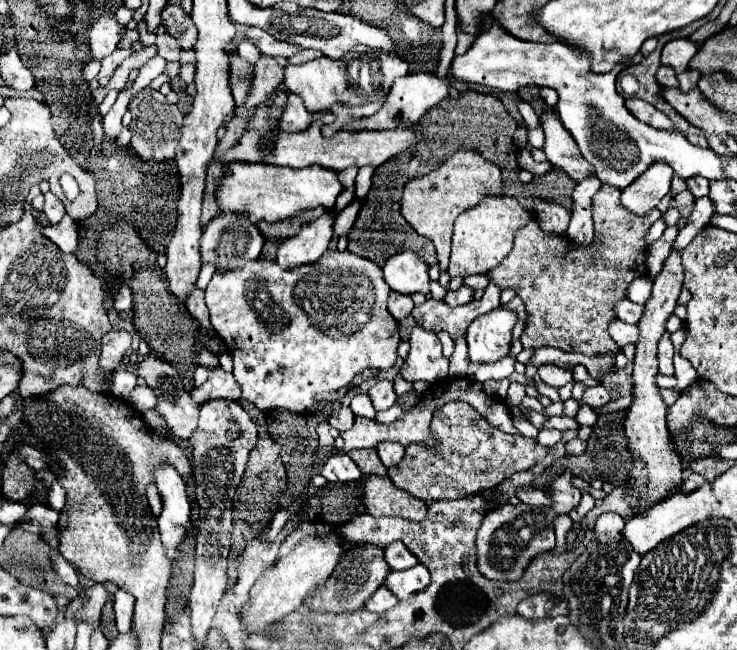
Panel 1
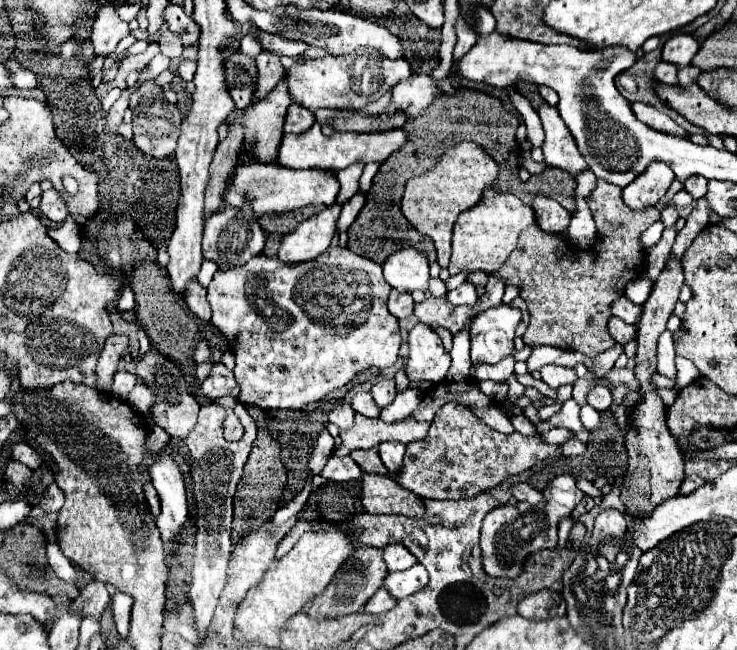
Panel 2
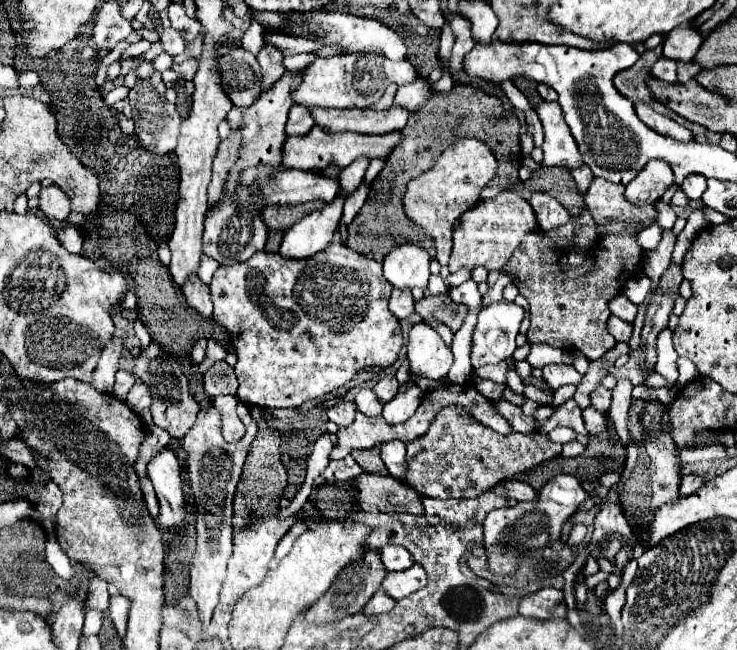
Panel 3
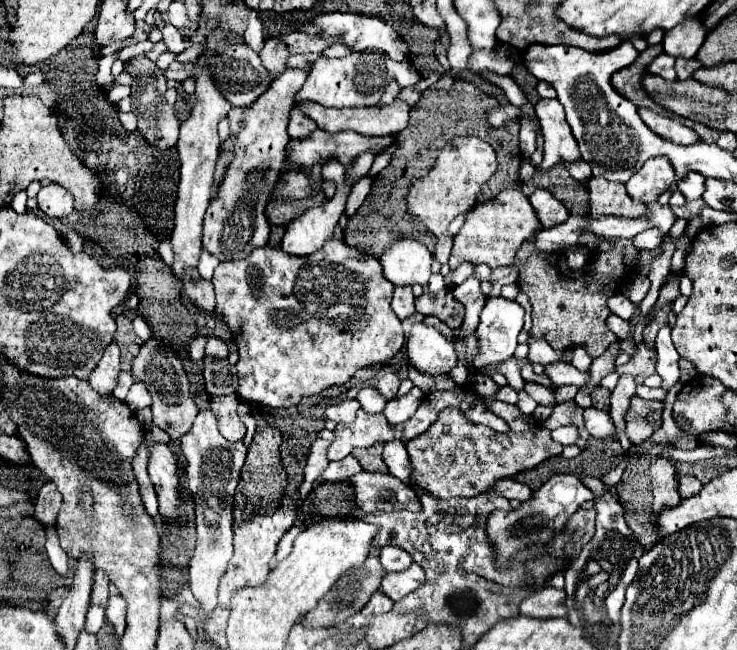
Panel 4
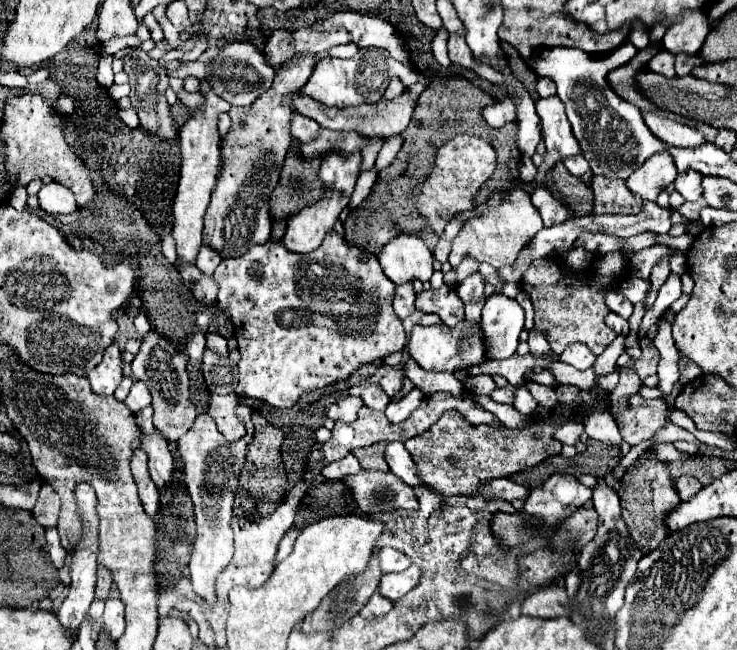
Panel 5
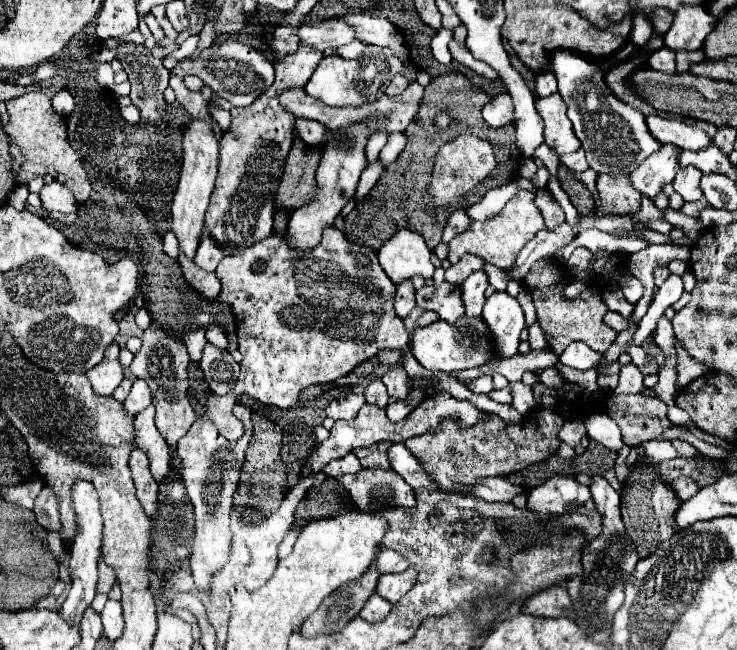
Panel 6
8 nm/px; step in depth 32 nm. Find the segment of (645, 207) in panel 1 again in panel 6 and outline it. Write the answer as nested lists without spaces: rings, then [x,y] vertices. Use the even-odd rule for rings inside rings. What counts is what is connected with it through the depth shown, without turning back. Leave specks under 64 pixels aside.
[[[662,144],[660,150],[648,156],[648,160],[644,160],[632,172],[632,186],[654,200],[662,186],[672,182],[676,172],[680,170],[680,152],[682,148],[678,148],[676,144]]]

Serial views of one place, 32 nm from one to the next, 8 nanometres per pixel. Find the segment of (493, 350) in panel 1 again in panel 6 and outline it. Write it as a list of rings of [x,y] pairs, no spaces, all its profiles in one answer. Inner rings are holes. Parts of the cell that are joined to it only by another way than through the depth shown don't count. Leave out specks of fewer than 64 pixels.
[[[496,290],[492,296],[486,298],[482,318],[496,340],[496,352],[500,352],[502,358],[516,356],[520,332],[526,328],[524,312],[518,300],[504,290]]]

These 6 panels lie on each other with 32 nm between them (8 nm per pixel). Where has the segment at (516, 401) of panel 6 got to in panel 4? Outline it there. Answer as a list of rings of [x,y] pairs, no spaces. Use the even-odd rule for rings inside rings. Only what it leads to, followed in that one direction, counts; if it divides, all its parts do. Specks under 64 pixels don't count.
[[[520,390],[520,392],[518,392],[518,402],[516,402],[516,406],[520,408],[520,412],[522,412],[522,414],[532,416],[532,412],[534,412],[534,408],[536,408],[538,404],[528,396],[528,392],[526,392],[526,390]]]

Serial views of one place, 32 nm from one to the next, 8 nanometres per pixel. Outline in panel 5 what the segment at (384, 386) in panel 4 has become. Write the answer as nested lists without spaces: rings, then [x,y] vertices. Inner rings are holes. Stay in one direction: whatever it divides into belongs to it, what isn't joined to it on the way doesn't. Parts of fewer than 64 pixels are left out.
[[[394,366],[390,368],[382,378],[380,378],[380,384],[384,388],[384,392],[390,396],[390,398],[398,398],[402,394],[402,382],[404,382],[404,370],[402,366]]]

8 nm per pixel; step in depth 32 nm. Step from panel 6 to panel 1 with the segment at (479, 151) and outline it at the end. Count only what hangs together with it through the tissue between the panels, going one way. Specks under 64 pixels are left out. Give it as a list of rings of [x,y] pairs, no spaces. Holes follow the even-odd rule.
[[[462,146],[452,156],[448,156],[436,170],[428,176],[414,178],[406,184],[402,194],[402,216],[408,224],[422,236],[430,238],[436,246],[438,266],[440,270],[447,270],[450,254],[454,220],[464,210],[480,204],[486,194],[502,194],[502,180],[500,168],[486,160],[478,150]]]

